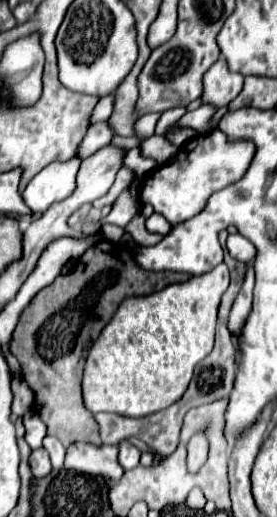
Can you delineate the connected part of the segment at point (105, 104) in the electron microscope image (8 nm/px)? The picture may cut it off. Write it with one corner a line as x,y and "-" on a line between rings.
110,94
110,96
104,96
104,98
96,104
96,108
92,110
90,126
94,126
94,124
98,124
98,122
108,120
108,116
112,114
112,104
114,104
114,96
112,96
112,94

